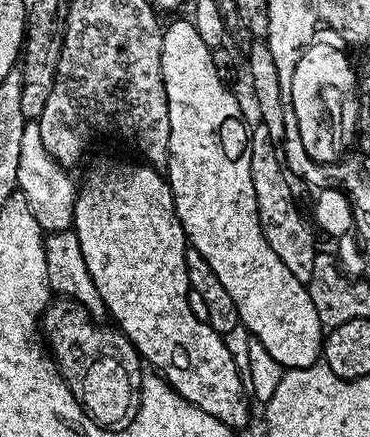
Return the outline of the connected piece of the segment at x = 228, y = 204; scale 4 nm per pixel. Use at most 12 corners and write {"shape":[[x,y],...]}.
{"shape":[[191,19],[163,29],[166,179],[191,247],[286,370],[322,325],[262,234],[250,124]]}

